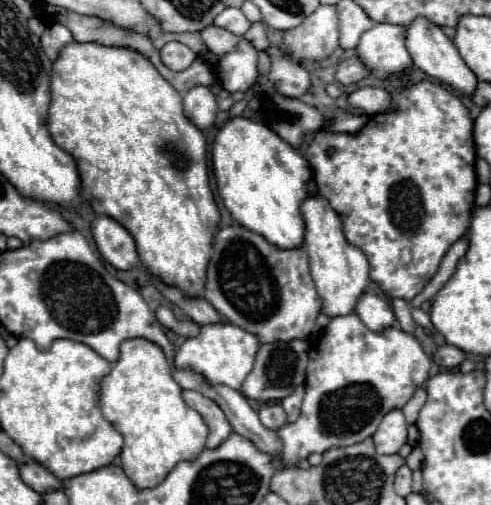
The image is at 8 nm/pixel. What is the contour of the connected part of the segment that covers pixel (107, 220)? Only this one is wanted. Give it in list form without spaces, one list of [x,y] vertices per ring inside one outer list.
[[[99,215],[91,223],[91,231],[99,253],[115,269],[131,269],[139,263],[135,241],[119,221],[107,215]]]

